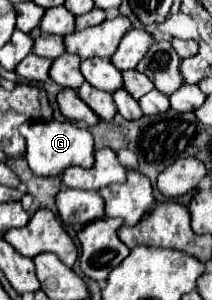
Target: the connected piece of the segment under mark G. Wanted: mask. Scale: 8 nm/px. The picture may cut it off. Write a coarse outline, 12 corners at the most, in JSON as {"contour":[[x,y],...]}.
{"contour":[[70,121],[20,127],[34,175],[94,165],[94,139]]}

